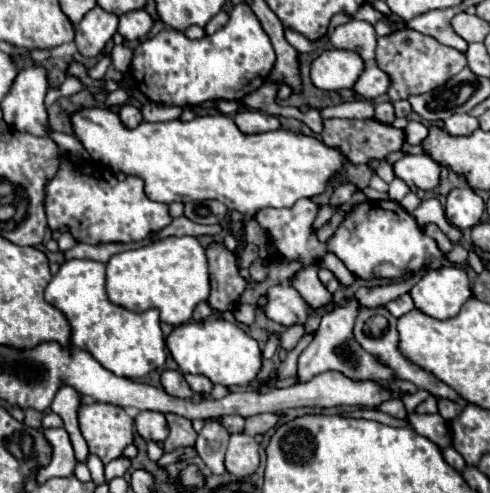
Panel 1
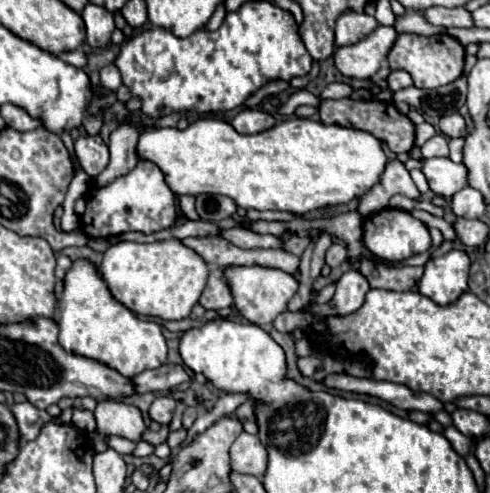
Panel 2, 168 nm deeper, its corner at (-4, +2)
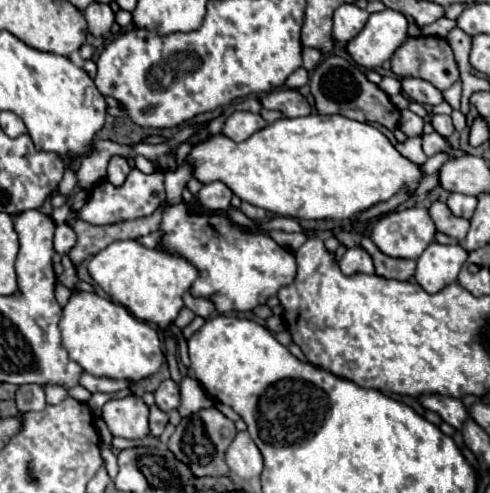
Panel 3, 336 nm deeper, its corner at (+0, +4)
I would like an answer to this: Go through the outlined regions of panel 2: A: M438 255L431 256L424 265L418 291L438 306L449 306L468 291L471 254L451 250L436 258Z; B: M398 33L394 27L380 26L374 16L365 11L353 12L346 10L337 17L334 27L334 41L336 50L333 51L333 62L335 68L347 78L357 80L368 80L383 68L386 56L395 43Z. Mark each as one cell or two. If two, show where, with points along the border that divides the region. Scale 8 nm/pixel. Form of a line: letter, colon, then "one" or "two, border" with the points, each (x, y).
A: one
B: two, border (379, 26), (355, 43), (336, 47)

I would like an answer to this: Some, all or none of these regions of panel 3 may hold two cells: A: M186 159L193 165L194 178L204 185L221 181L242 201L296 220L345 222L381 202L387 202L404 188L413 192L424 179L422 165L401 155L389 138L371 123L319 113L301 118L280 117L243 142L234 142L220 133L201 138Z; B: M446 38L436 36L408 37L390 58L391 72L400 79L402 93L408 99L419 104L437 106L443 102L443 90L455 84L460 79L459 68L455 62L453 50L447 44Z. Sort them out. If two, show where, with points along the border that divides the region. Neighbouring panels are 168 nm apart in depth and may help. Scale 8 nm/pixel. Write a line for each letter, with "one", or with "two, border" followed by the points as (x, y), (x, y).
A: one
B: two, border (400, 79), (403, 77), (419, 77), (430, 81), (442, 90)

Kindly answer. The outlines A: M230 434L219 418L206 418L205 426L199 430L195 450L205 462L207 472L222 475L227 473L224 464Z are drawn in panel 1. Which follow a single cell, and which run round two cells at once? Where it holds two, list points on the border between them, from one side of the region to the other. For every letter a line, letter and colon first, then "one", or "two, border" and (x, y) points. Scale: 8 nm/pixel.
A: one

